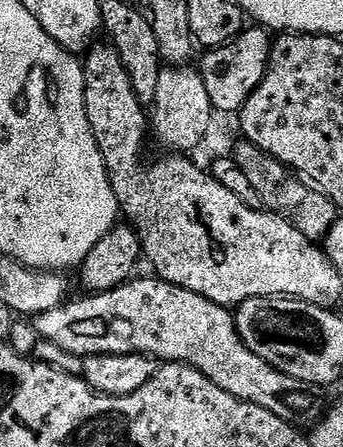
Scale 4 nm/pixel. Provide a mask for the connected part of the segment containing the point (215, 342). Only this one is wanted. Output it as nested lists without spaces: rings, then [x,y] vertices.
[[[134,277],[122,287],[110,291],[99,291],[86,294],[86,299],[74,298],[60,307],[47,309],[47,313],[35,316],[37,334],[46,343],[59,345],[59,349],[67,349],[82,357],[91,355],[149,355],[155,360],[165,363],[187,363],[197,367],[208,379],[215,381],[221,389],[231,393],[231,397],[242,399],[248,403],[259,405],[275,417],[293,424],[298,429],[316,425],[327,414],[326,392],[303,381],[295,381],[295,377],[287,377],[287,373],[279,373],[263,357],[251,353],[237,332],[237,321],[234,312],[228,307],[215,305],[215,301],[207,301],[199,293],[191,293],[191,289],[176,287],[164,283],[162,279],[150,277],[141,279]]]

